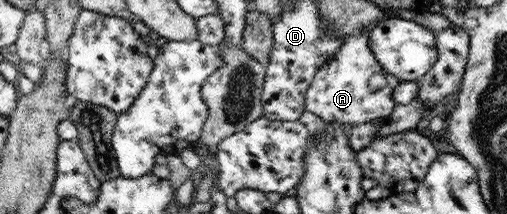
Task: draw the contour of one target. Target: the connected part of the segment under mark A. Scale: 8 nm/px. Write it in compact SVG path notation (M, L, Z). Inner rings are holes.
M349 35L332 58L325 61L325 64L315 73L307 89L305 95L307 111L313 112L325 122L340 124L348 122L354 126L377 120L377 118L387 120L388 116L391 116L397 105L392 97L393 91L400 80L383 70L369 48L369 39L368 35L353 37ZM381 74L385 75L388 85L369 88L369 80Z

